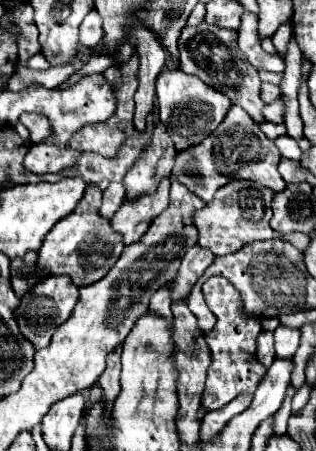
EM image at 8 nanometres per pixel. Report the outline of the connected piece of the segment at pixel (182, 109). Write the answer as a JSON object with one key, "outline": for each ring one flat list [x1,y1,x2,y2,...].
{"outline":[[179,68,165,70,157,78,157,100,159,100,159,118,165,122,175,148,189,148,207,138,227,116,231,108,231,100,203,84,197,76,189,76]]}

